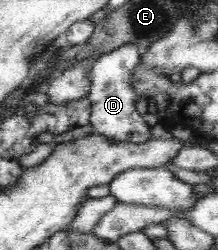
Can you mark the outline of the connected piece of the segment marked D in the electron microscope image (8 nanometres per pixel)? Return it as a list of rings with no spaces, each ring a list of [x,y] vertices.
[[[133,44],[124,46],[97,58],[89,70],[91,89],[89,90],[90,123],[93,131],[102,136],[114,137],[114,140],[126,140],[134,144],[142,144],[152,140],[151,120],[142,118],[136,111],[134,101],[137,93],[133,89],[132,72],[137,67],[141,54]]]

